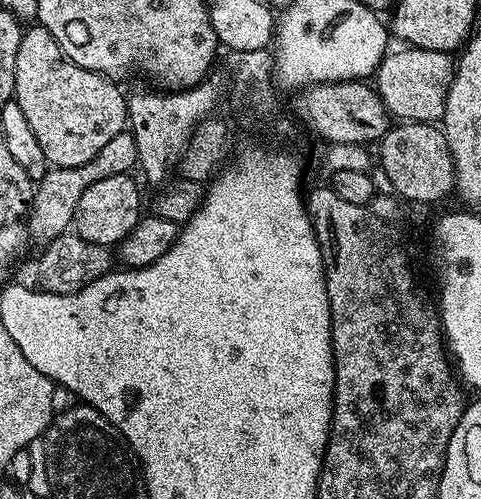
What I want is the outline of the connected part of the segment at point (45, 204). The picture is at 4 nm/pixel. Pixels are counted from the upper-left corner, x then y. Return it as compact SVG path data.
M125 130L114 134L98 154L90 162L86 162L77 168L49 167L48 173L35 185L30 211L26 217L26 227L31 239L38 242L37 245L49 244L51 240L57 240L65 235L73 227L72 219L78 206L78 198L94 182L102 182L102 178L114 178L126 176L131 173L138 164L138 146L134 142L131 131Z

